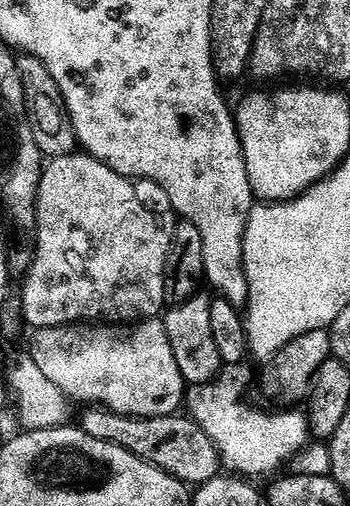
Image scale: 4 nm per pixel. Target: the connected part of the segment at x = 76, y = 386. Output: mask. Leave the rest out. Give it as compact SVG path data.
M160 327L42 336L34 344L33 360L50 389L104 400L119 412L143 418L172 416L182 403L183 385L175 374L175 362L171 362L171 350L167 350L167 338L163 338Z

